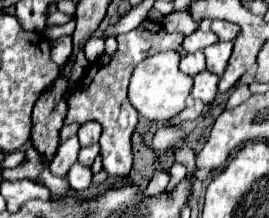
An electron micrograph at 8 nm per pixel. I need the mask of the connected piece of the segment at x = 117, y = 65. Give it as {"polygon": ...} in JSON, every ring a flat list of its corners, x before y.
{"polygon":[[144,20,138,28,130,30,128,34,116,36,118,50,112,56,100,56,96,62,88,66,88,74,80,78,76,90,70,94,68,100,68,114,64,118,64,124,84,124,88,120,96,120,102,124,102,138,100,138,100,156,102,156,102,168,108,176,114,178,126,178,132,170,132,144,130,136,138,126,138,112,128,102,128,84,134,68,144,58,164,52,164,50,178,50,184,36,178,32,166,32,166,28,160,22]]}

